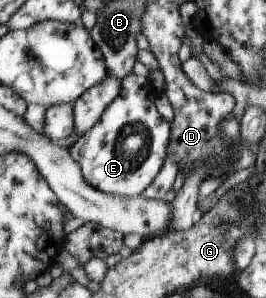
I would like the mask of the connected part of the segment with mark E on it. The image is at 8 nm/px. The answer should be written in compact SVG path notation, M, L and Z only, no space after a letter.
M131 72L122 79L120 95L106 107L100 120L82 134L77 143L69 150L71 157L78 163L84 180L100 192L116 196L138 196L148 188L153 178L158 175L167 155L169 140L171 139L171 123L162 119L156 108L156 99L161 92L157 91L149 77L135 75Z

